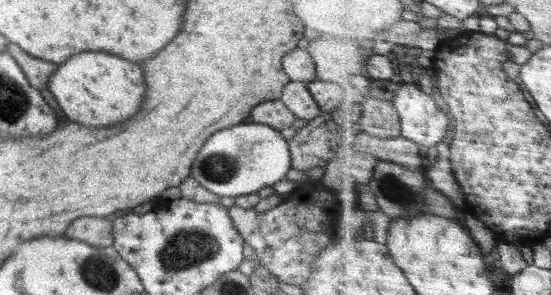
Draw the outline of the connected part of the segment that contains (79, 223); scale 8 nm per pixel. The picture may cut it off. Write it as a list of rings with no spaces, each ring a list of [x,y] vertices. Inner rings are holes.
[[[78,217],[68,225],[64,235],[84,243],[110,247],[113,245],[113,222],[103,217]]]

